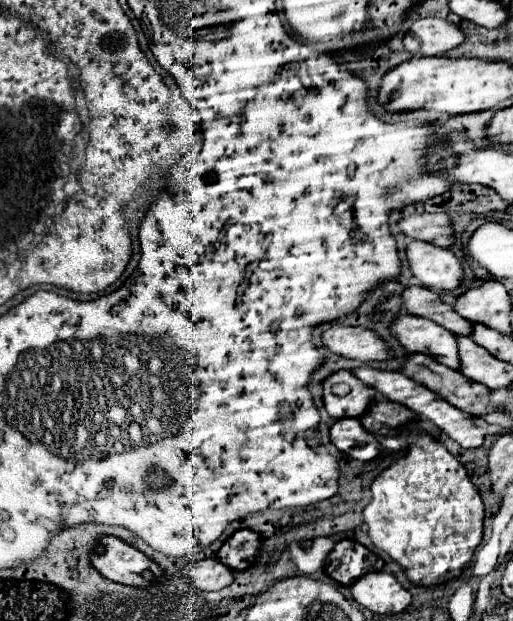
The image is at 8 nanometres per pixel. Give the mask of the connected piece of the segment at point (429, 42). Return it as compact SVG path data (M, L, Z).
M415 20L403 36L403 46L411 56L441 56L463 42L463 32L449 20Z

